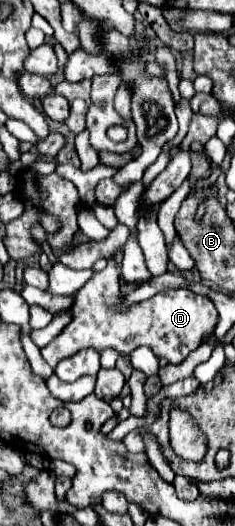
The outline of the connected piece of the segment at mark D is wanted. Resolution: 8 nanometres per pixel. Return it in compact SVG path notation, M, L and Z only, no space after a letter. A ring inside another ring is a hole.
M109 259L107 267L101 273L93 275L73 297L73 321L47 347L41 349L43 359L51 367L57 367L61 359L75 355L85 347L93 347L99 351L105 347L115 347L119 353L131 353L141 345L151 347L157 357L165 357L169 363L181 363L193 349L201 345L203 335L213 333L219 319L215 305L207 297L195 295L187 289L181 289L179 297L175 291L167 289L131 307L127 313L115 313L115 305L123 301L115 259Z

